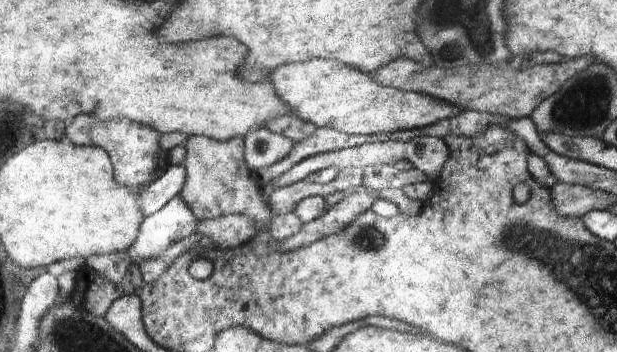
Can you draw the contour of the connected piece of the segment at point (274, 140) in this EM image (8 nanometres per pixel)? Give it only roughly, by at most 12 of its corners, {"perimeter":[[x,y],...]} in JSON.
{"perimeter":[[265,127],[244,137],[255,173],[283,161],[291,139]]}

